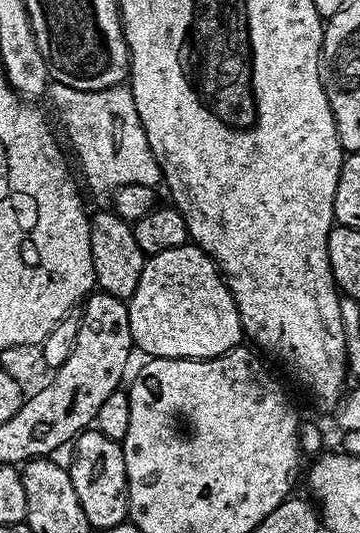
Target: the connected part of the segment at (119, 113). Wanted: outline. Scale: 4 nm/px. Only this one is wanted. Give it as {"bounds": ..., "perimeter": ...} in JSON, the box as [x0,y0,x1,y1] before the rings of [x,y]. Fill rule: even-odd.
{"bounds":[50,82,161,193],"perimeter":[[[53,82],[50,97],[51,95],[52,103],[64,122],[64,131],[76,150],[75,158],[80,168],[90,177],[90,188],[93,192],[112,193],[116,188],[126,185],[156,187],[161,182],[160,166],[146,141],[138,109],[134,109],[131,86],[83,91]]]}

